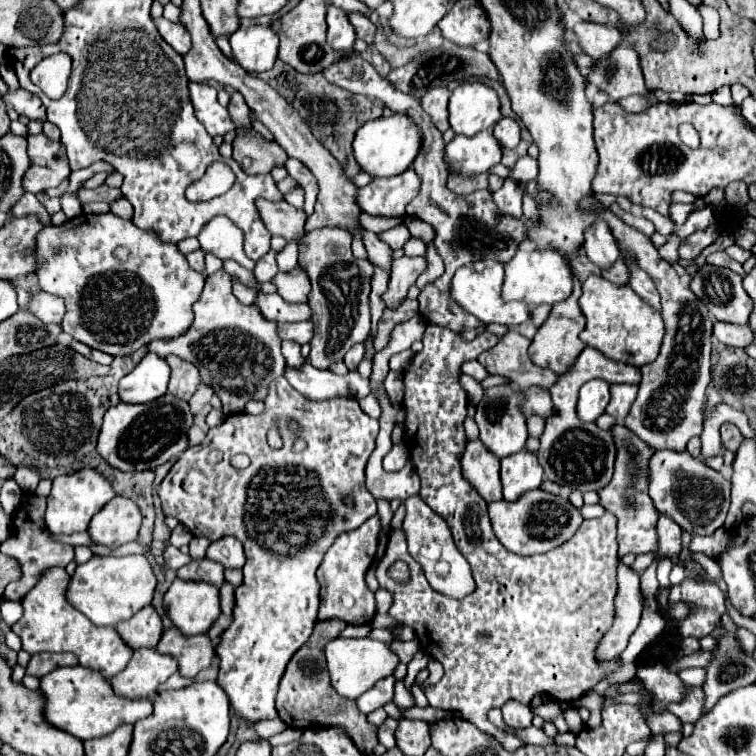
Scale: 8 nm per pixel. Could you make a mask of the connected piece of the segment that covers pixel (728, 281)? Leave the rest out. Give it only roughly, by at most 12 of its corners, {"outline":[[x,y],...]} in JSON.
{"outline":[[703,264],[689,288],[723,322],[747,324],[741,276]]}

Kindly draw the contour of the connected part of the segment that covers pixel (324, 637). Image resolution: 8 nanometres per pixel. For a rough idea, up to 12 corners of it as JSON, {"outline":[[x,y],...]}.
{"outline":[[315,624],[287,664],[277,692],[289,728],[343,726],[364,755],[371,726],[329,682],[325,642],[345,628]]}

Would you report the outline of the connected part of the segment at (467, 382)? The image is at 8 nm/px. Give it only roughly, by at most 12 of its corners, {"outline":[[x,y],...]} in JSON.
{"outline":[[461,376],[461,384],[467,390],[471,404],[483,398],[483,388],[475,378]]}

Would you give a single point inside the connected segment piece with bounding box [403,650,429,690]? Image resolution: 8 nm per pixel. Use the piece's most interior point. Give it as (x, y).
(420, 661)

